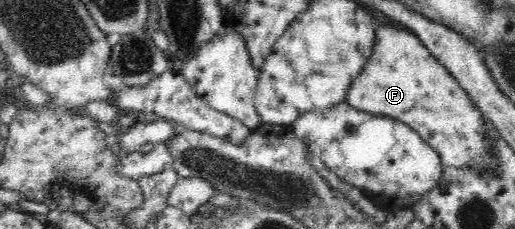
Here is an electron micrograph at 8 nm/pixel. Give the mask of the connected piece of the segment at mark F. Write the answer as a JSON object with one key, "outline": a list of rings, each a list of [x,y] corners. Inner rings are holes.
{"outline":[[[375,25],[373,52],[359,76],[351,82],[347,90],[346,102],[353,108],[373,115],[392,116],[411,127],[419,136],[439,153],[444,168],[479,169],[495,171],[498,161],[493,153],[495,137],[485,127],[484,114],[478,109],[465,89],[459,86],[454,76],[429,52],[416,34],[401,26]]]}

